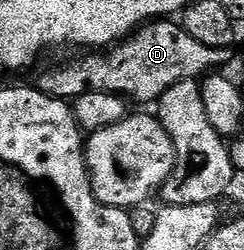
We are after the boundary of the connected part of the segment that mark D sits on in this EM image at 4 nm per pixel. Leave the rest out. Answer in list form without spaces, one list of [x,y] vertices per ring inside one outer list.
[[[153,20],[133,30],[124,41],[105,49],[99,56],[88,56],[80,70],[60,70],[57,74],[48,74],[38,82],[38,86],[45,94],[54,94],[65,100],[75,99],[76,95],[93,89],[120,94],[133,103],[156,104],[171,86],[182,79],[200,80],[209,72],[224,68],[220,66],[227,64],[228,56],[228,50],[206,48],[206,44],[194,40],[194,36],[190,36],[179,21]]]

